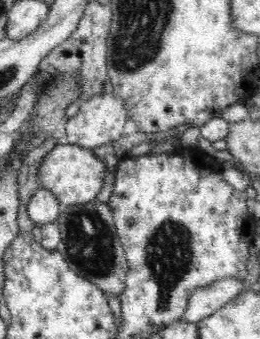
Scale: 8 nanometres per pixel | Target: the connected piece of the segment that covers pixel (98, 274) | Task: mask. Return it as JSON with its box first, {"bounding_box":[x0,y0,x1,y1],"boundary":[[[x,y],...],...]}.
{"bounding_box":[55,203,128,299],"boundary":[[[107,203],[68,206],[55,223],[60,230],[56,250],[67,261],[69,269],[95,284],[108,299],[119,297],[125,290],[128,264]]]}

